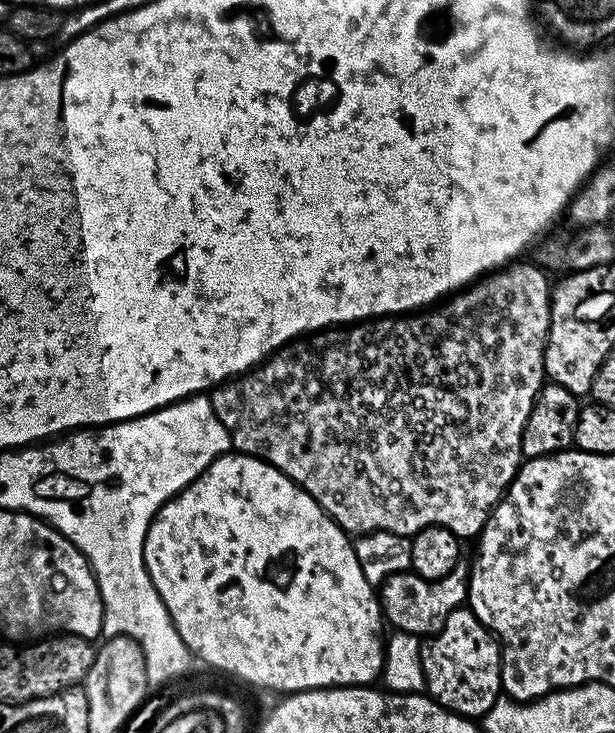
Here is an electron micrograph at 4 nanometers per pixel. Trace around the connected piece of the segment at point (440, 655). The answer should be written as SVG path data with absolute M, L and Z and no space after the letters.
M461 606L459 608L456 608L454 611L451 612L446 618L446 622L443 624L443 626L440 628L440 631L435 634L435 636L431 637L425 637L420 644L420 661L422 662L422 668L423 668L423 674L424 674L424 683L425 683L425 689L427 690L427 693L430 695L430 697L435 700L439 706L448 708L452 711L457 711L463 715L467 716L474 716L474 715L484 715L485 712L488 712L489 709L493 707L493 705L496 703L498 699L498 693L495 691L498 689L501 689L502 681L500 678L500 654L499 651L496 649L494 651L494 646L496 647L495 639L493 638L493 635L488 631L487 625L481 623L481 621L478 619L478 617L475 614L475 611L473 609L470 609L466 606Z

